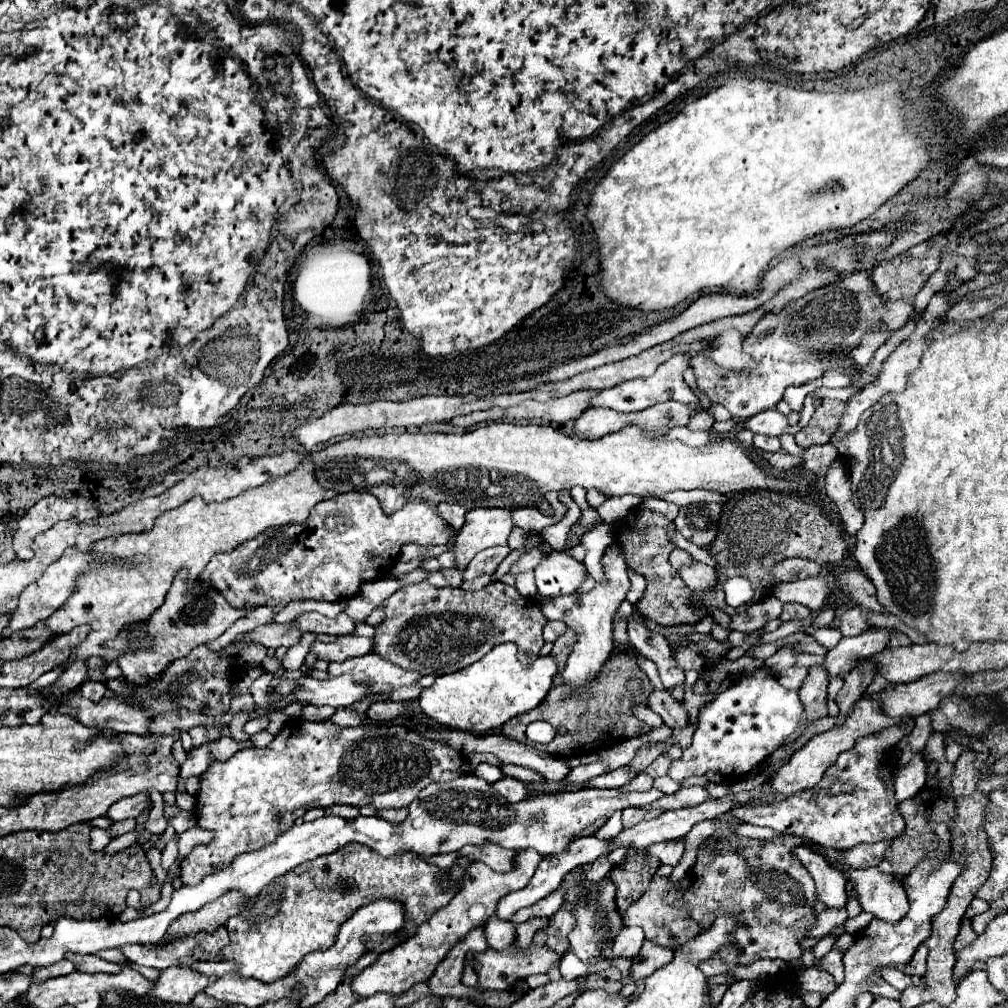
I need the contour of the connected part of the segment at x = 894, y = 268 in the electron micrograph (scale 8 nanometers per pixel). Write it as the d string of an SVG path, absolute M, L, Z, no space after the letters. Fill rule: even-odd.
M936 235L932 237L930 241L924 241L900 255L894 257L894 261L882 261L874 267L874 273L872 273L872 281L878 289L878 293L886 299L886 301L898 301L898 299L912 299L922 287L924 283L930 279L930 275L940 267L940 259L942 259L942 253L946 249L946 237L942 235Z

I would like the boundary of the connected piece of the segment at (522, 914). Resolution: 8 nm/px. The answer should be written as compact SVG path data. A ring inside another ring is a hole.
M560 885L554 893L550 893L548 897L544 897L540 903L534 903L532 907L526 907L524 911L516 911L516 915L512 915L512 919L508 919L510 923L524 923L532 917L552 917L564 899L564 885Z

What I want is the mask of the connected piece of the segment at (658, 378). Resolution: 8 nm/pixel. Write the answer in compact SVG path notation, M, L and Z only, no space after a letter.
M678 353L678 355L672 355L666 363L662 363L656 373L652 377L646 377L646 379L630 379L630 381L624 381L612 389L604 389L604 391L598 391L594 397L592 397L592 407L608 407L608 409L614 409L614 411L642 411L646 407L652 407L656 403L664 403L668 399L674 399L674 401L682 401L686 405L694 405L698 403L696 395L692 393L692 389L684 383L682 379L682 373L684 369L690 365L688 357Z

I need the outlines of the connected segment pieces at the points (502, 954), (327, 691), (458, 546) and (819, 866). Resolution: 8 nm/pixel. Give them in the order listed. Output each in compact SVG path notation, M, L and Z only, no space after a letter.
M544 933L534 935L528 949L520 949L516 943L512 943L504 951L496 951L496 949L488 947L488 951L474 953L474 971L478 975L476 989L480 993L484 993L484 991L512 991L516 981L522 981L522 979L526 979L528 975L534 975L534 973L548 973L548 969L558 965L558 961L560 961L560 955L556 951L548 949Z
M340 675L334 679L318 681L314 677L298 679L298 687L292 691L296 703L312 703L312 705L330 705L330 707L350 707L352 703L364 699L368 689L364 685L356 685L350 675Z
M472 509L454 539L454 567L466 569L476 553L488 547L506 545L512 529L514 523L508 509Z
M800 845L796 849L796 857L808 869L808 873L812 875L812 879L818 887L816 889L816 899L820 903L824 903L826 907L844 907L846 901L848 901L848 893L844 889L846 877L842 875L842 871L832 867L822 857L822 853L812 851L810 847L804 847L804 845Z

